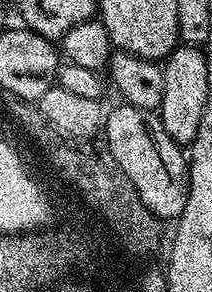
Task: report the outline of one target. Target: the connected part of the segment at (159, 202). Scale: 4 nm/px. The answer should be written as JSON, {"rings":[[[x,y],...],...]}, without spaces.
{"rings":[[[118,105],[114,112],[104,119],[104,136],[106,147],[110,150],[109,158],[114,166],[120,168],[128,181],[140,193],[140,201],[151,215],[163,221],[177,221],[188,205],[190,192],[190,169],[188,155],[164,129],[161,114],[136,109],[129,105]]]}

